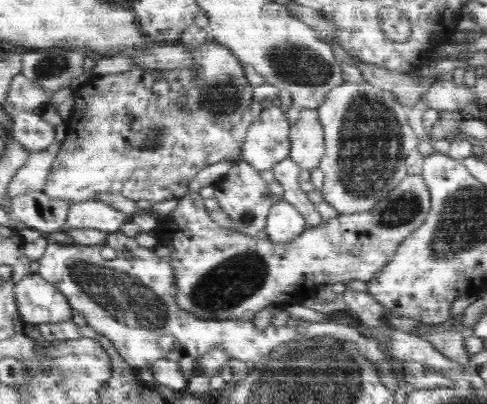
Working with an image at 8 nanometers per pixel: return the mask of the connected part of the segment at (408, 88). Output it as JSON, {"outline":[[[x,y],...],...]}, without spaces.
{"outline":[[[355,61],[368,83],[382,90],[389,90],[396,97],[397,102],[406,108],[413,107],[421,98],[421,94],[426,93],[434,83],[433,79],[425,79],[418,85],[412,80],[412,74]]]}

